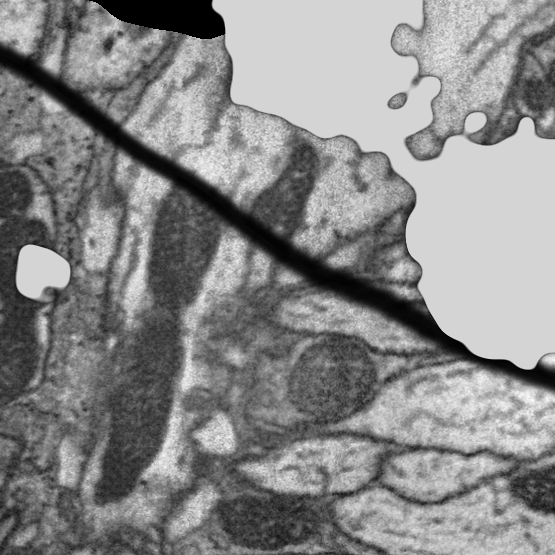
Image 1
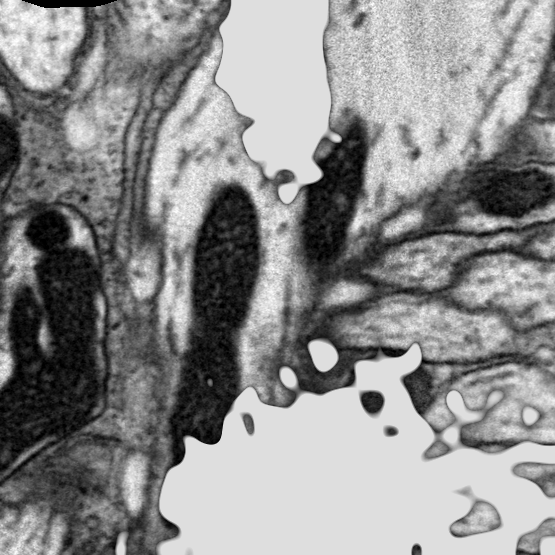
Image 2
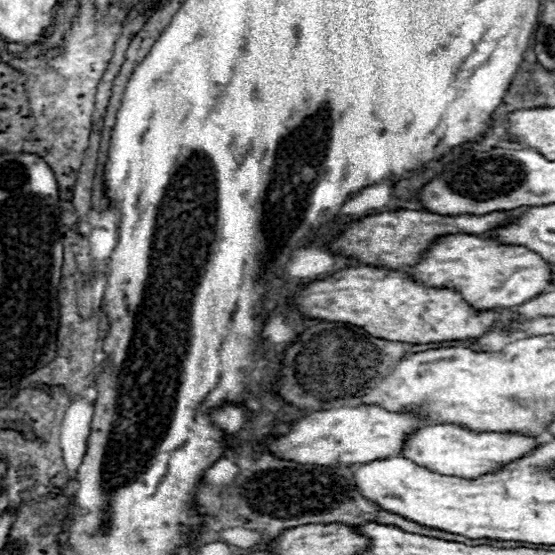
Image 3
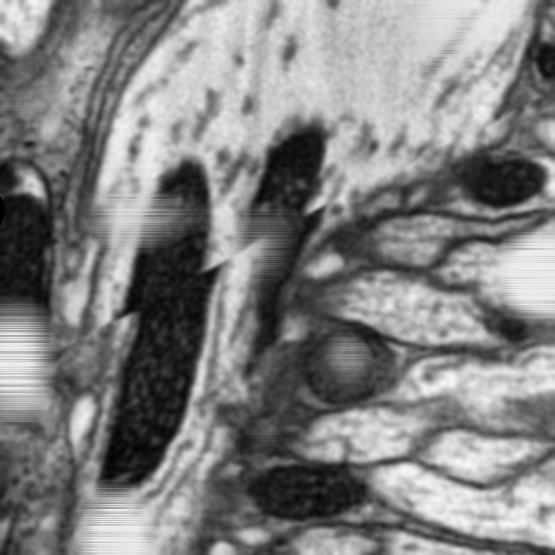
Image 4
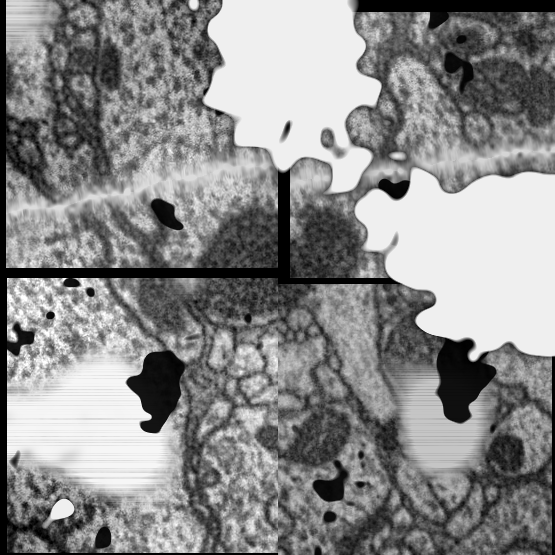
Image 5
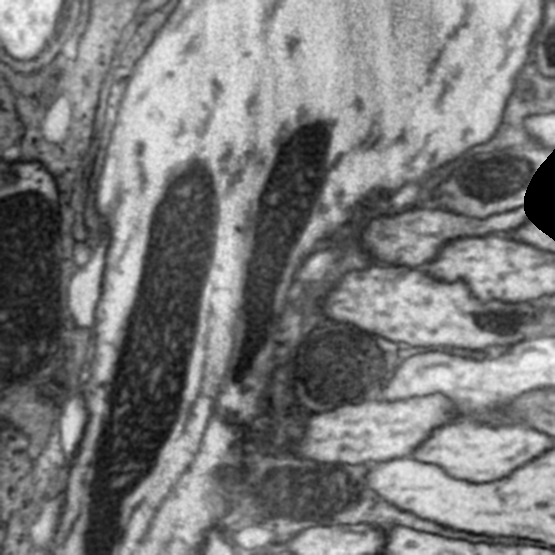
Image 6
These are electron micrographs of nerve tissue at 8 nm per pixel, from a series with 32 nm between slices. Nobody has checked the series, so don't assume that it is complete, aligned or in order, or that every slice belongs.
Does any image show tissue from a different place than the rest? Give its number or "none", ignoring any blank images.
5

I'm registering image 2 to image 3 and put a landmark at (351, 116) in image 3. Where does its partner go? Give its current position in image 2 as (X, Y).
(382, 143)

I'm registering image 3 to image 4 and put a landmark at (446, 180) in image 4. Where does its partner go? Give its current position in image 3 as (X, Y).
(433, 177)

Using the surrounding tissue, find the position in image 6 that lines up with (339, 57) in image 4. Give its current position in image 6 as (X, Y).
(344, 45)

